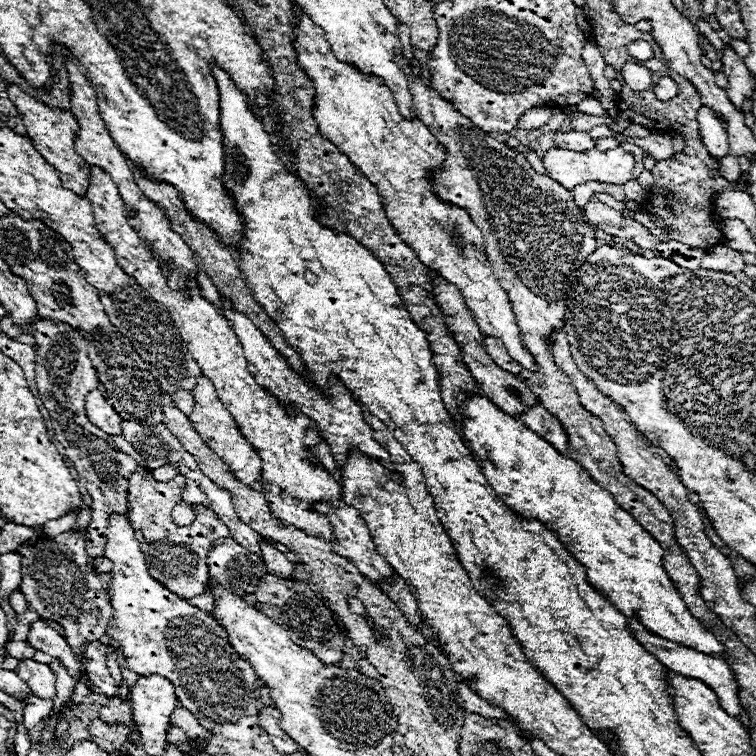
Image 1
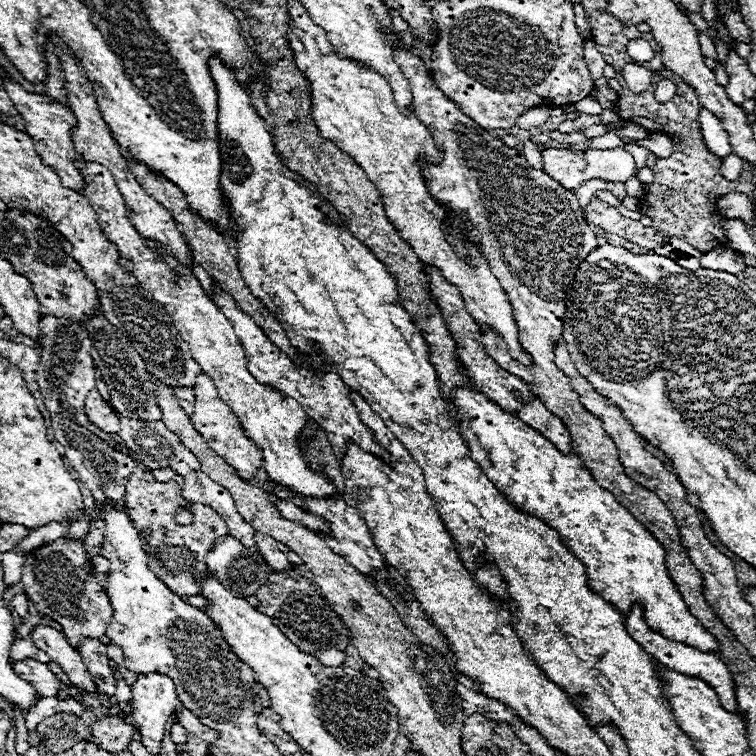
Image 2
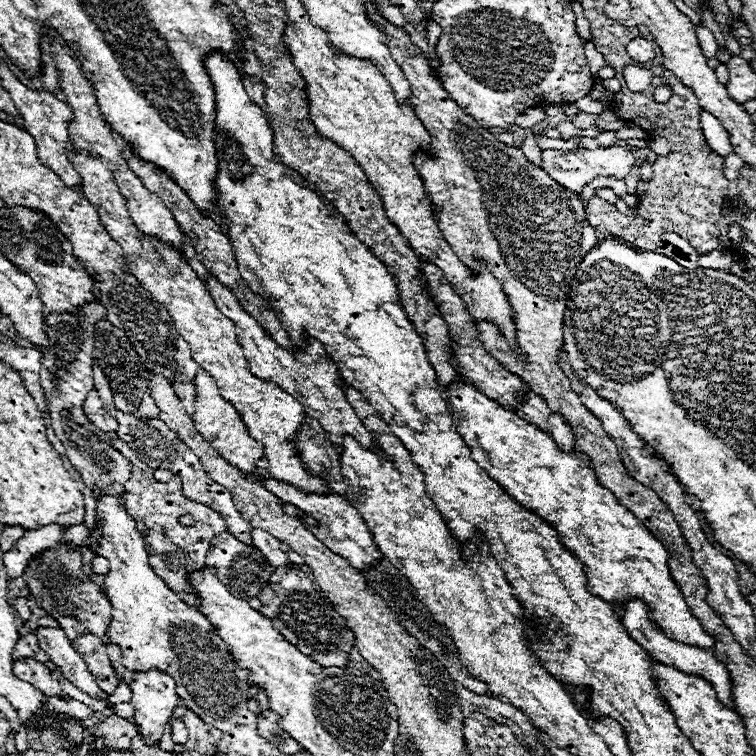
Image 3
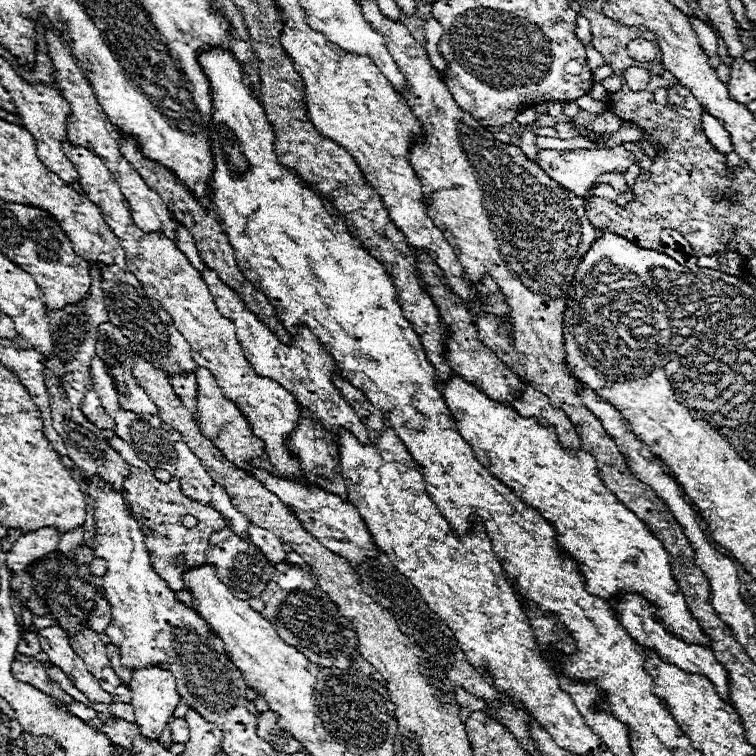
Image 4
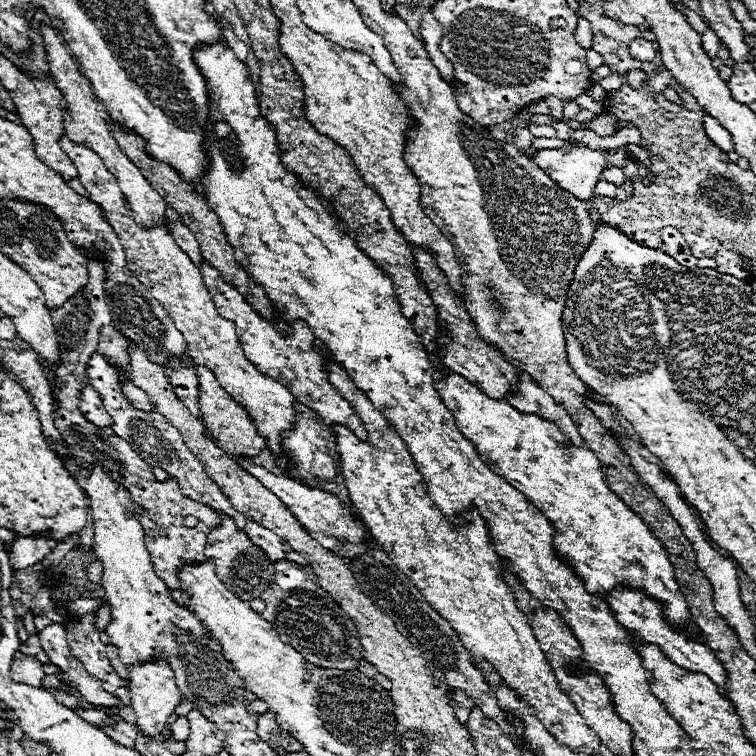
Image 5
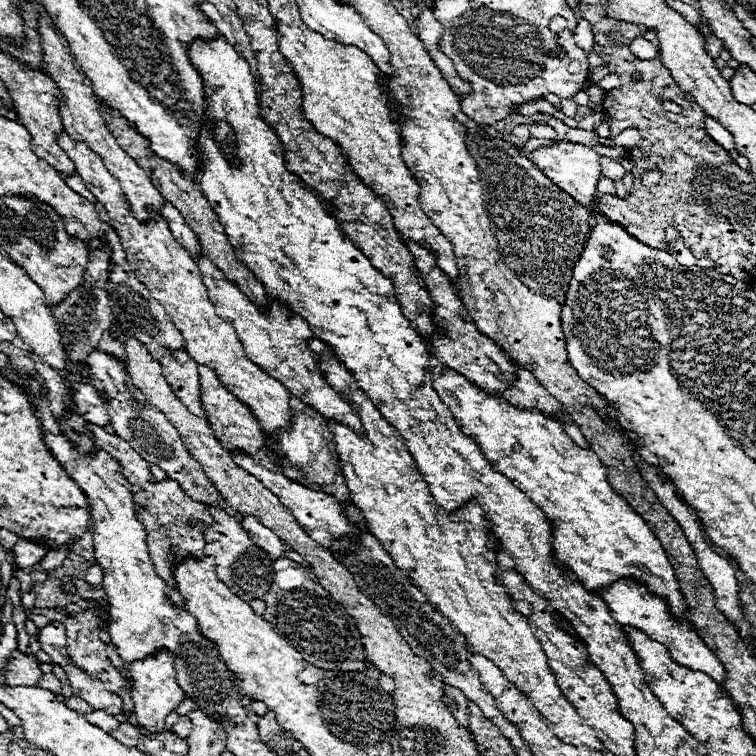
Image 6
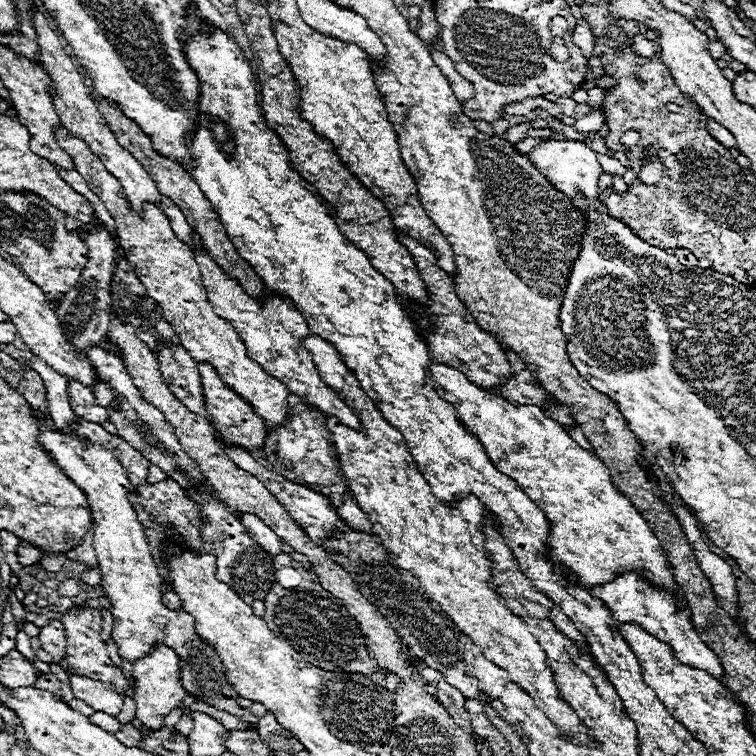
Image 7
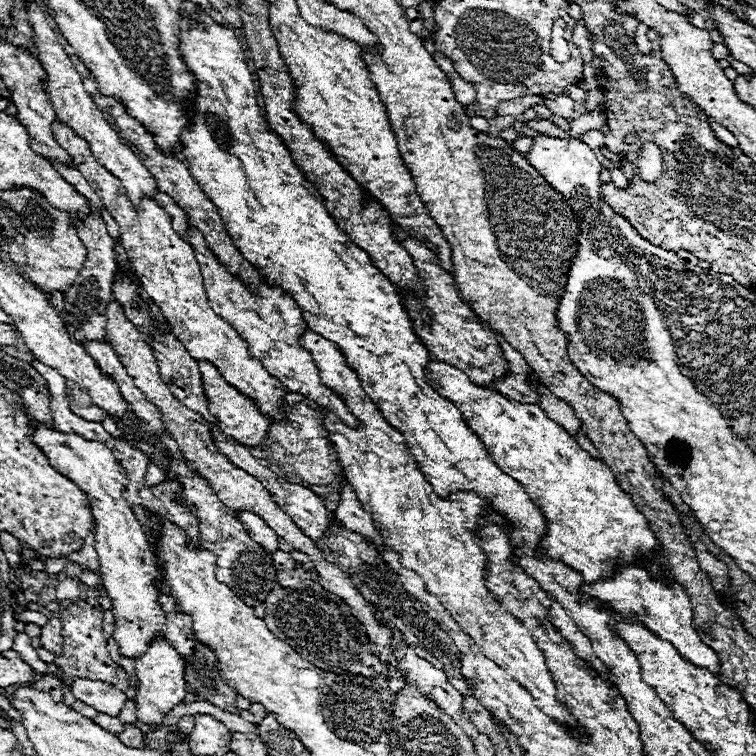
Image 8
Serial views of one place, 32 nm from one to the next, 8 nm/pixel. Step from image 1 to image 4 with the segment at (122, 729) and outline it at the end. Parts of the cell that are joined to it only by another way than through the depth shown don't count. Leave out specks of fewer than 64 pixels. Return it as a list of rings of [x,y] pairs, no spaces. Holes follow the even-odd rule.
[[[108,718],[104,726],[100,726],[100,732],[104,732],[106,736],[110,736],[112,744],[124,746],[124,748],[132,748],[132,740],[134,736],[140,734],[140,730],[136,728],[136,724],[126,722],[122,718]]]

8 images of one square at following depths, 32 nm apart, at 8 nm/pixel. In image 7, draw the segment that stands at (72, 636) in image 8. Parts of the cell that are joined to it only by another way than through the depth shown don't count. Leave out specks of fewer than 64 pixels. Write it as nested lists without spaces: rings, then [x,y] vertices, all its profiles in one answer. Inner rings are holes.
[[[80,604],[78,608],[72,606],[62,614],[62,626],[66,632],[66,656],[56,662],[60,664],[68,674],[80,674],[80,676],[90,676],[92,680],[102,680],[108,686],[112,686],[114,690],[126,692],[130,688],[128,678],[124,676],[124,672],[112,664],[112,660],[108,658],[106,652],[106,642],[100,638],[100,630],[102,630],[102,612],[96,608],[90,608],[88,604]]]

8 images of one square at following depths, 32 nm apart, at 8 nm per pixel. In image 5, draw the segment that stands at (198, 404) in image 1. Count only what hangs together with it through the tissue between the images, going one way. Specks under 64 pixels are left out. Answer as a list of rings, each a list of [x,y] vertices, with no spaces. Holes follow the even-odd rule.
[[[196,366],[198,372],[198,382],[200,382],[200,410],[202,410],[202,420],[210,432],[210,438],[218,442],[218,446],[222,450],[228,452],[230,458],[240,458],[240,456],[256,456],[260,454],[262,448],[266,448],[266,440],[256,432],[256,424],[252,422],[250,414],[232,400],[232,396],[228,396],[224,392],[224,388],[218,384],[216,376],[212,370],[208,370],[206,366]]]

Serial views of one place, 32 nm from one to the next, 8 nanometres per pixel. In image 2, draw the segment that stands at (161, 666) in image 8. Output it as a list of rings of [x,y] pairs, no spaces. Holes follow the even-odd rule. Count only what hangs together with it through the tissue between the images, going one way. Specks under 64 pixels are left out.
[[[148,672],[148,674],[138,674],[136,682],[130,686],[132,688],[132,724],[138,728],[140,736],[144,738],[142,744],[146,744],[146,748],[150,748],[150,752],[160,752],[162,746],[162,736],[166,730],[166,724],[170,722],[170,716],[174,714],[174,710],[178,708],[180,700],[176,696],[176,686],[174,682],[160,674],[160,672]]]

